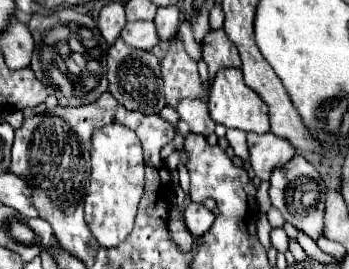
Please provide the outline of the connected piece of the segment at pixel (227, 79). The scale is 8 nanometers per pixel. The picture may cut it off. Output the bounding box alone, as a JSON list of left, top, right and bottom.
[208,69,270,133]

